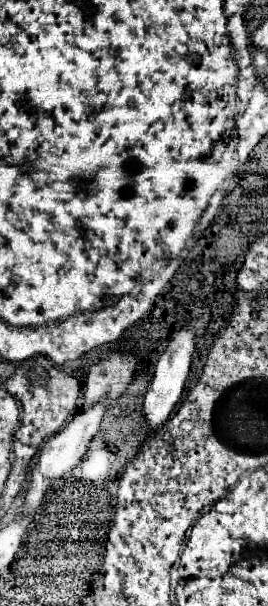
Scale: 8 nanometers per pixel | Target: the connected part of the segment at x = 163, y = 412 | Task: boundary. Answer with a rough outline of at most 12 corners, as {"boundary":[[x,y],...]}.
{"boundary":[[182,326],[160,356],[144,400],[150,428],[170,418],[196,350]]}

